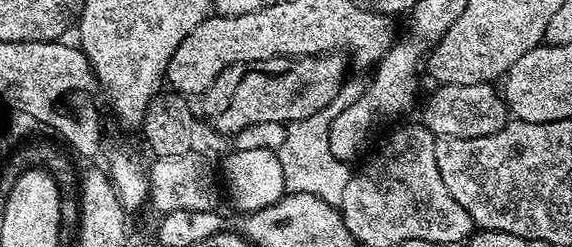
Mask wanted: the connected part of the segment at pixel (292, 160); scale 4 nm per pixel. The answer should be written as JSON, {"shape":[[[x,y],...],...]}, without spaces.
{"shape":[[[348,77],[343,80],[337,97],[333,97],[333,101],[325,105],[325,109],[317,109],[313,117],[305,117],[296,123],[286,124],[285,141],[281,141],[277,152],[284,173],[285,192],[309,193],[326,203],[342,204],[345,185],[349,185],[353,171],[348,164],[337,161],[337,157],[333,157],[333,149],[329,149],[329,129],[337,116],[345,113],[345,109],[349,109],[349,105],[353,105],[353,101],[357,101],[361,93],[367,91],[367,85],[366,78]]]}

